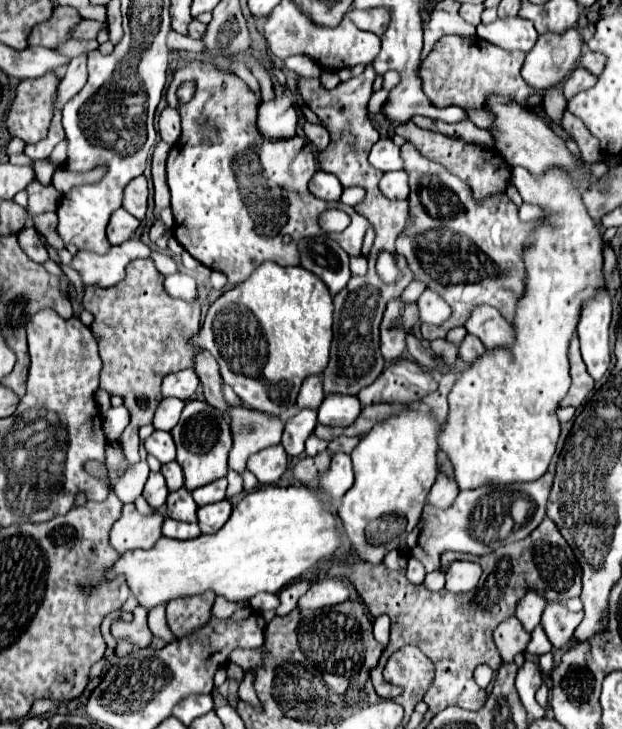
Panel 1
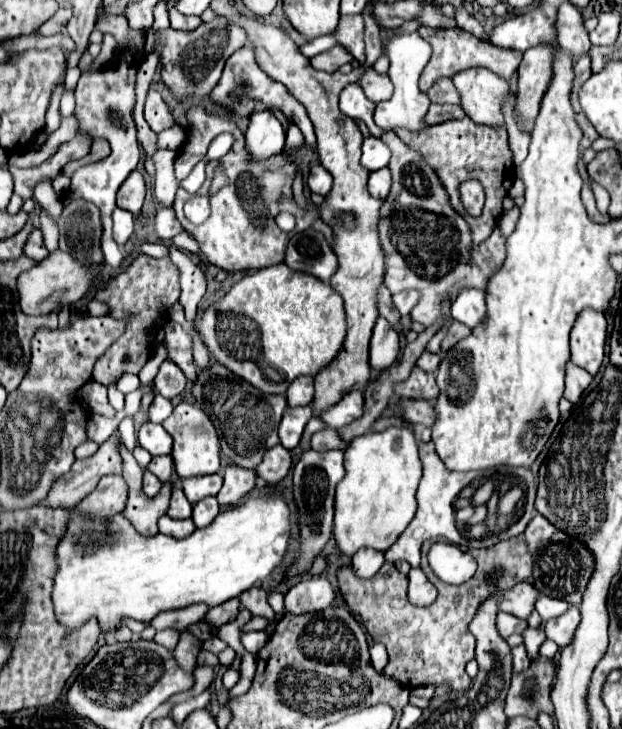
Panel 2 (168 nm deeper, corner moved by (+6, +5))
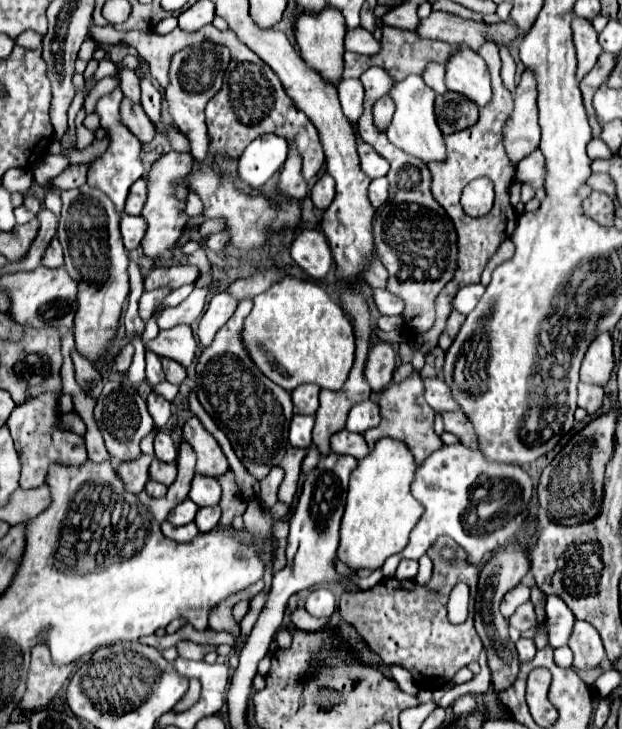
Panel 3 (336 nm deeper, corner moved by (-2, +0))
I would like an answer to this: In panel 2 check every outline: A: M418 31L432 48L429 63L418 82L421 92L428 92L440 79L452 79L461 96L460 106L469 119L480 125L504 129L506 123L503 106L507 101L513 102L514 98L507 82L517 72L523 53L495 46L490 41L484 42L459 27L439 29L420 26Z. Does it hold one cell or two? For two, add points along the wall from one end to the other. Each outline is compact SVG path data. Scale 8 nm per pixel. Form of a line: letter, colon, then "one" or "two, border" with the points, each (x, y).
A: two, border (451, 78), (457, 72), (461, 72), (464, 69), (486, 68), (507, 81)

